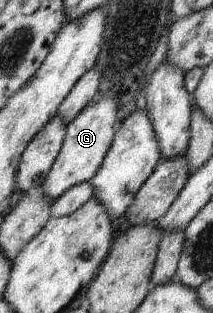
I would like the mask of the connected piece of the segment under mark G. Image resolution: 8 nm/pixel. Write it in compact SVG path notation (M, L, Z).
M109 91L98 102L83 108L82 112L79 112L78 116L75 116L75 119L68 124L62 148L48 171L44 184L40 187L43 194L49 198L50 204L60 198L69 188L89 182L98 172L106 153L113 144L113 136L117 132L117 127L120 125L118 110L119 102Z

